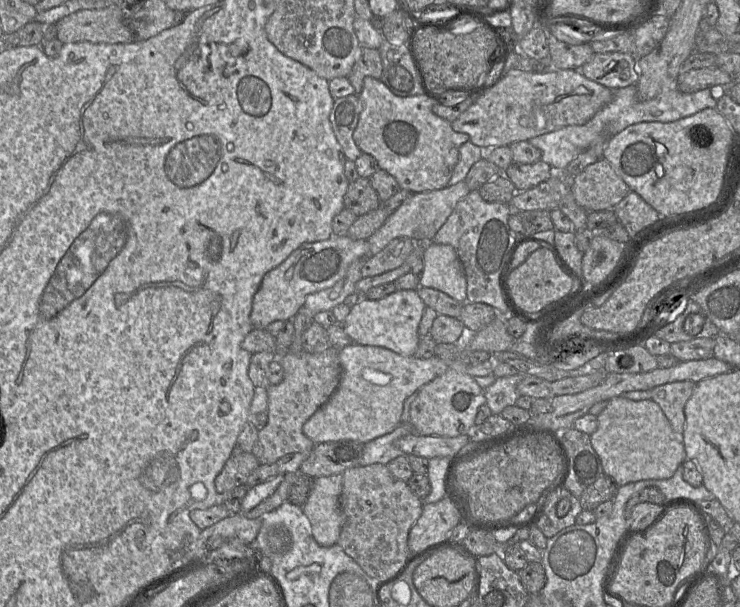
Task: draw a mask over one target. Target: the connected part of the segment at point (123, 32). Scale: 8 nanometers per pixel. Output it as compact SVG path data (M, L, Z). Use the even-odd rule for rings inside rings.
M116 5L74 12L54 24L56 38L63 44L75 42L129 43L134 41L124 23L122 10Z

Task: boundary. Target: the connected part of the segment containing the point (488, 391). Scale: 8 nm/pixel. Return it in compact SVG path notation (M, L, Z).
M517 373L512 376L498 377L484 389L486 404L491 414L498 415L501 411L511 405L515 405L518 399L517 384L521 381L522 375Z

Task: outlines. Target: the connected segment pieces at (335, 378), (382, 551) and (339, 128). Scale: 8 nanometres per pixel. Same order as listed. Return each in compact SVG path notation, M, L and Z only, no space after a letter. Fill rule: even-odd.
M332 346L321 353L308 353L305 351L292 353L287 351L278 357L277 361L281 364L284 371L283 381L266 389L268 396L268 420L267 424L258 430L258 441L252 450L260 464L273 464L287 454L313 450L316 444L303 433L303 425L330 399L339 385L341 365L338 353L339 349Z
M383 464L355 466L344 471L343 488L340 504L346 515L338 544L371 578L379 584L393 576L404 564L409 555L408 537L411 528L423 511L423 501L415 496L407 482L404 482L389 471Z
M352 94L335 99L329 116L333 132L343 149L345 157L352 161L355 161L362 154L353 139L360 112L359 96Z

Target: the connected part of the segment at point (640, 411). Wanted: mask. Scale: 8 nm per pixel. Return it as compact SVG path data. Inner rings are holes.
M621 396L607 402L597 416L598 427L590 435L605 475L620 487L649 479L669 479L686 460L682 434L677 434L661 407L653 400L631 400Z

